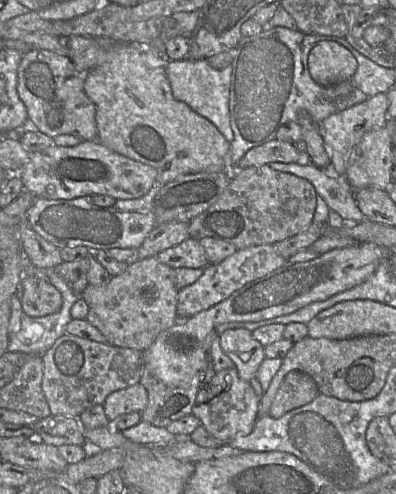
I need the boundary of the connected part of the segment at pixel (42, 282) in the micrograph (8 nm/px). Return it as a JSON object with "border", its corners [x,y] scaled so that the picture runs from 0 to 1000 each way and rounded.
{"border":[[[83,557],[58,559],[53,613],[76,642],[109,642],[146,632],[157,619],[154,593],[119,567]]]}

